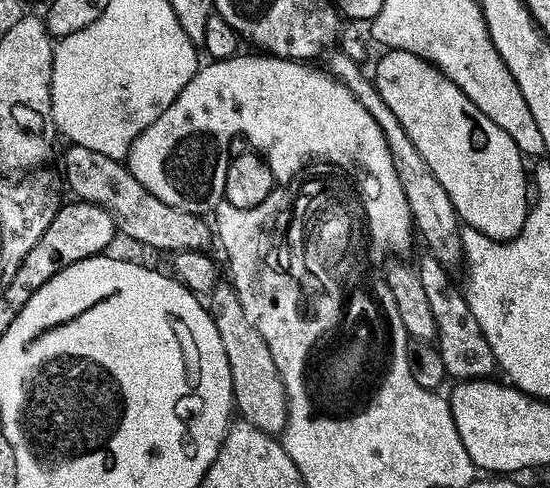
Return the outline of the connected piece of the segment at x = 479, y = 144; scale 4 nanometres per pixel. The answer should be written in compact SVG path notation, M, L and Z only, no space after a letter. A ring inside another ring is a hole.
M391 49L383 54L374 73L372 72L374 86L378 89L380 99L384 101L388 111L392 111L392 115L396 115L400 127L404 127L408 139L412 139L412 147L416 147L416 151L422 156L424 163L432 171L432 175L436 175L440 187L444 187L448 199L454 204L454 210L458 212L459 222L463 226L471 225L475 234L491 237L493 241L509 241L522 230L522 224L528 212L528 173L527 170L526 173L522 170L524 155L516 147L516 143L512 143L512 135L508 135L508 131L500 131L500 127L496 127L496 123L492 123L492 119L488 119L488 115L484 115L482 108L476 103L472 103L468 99L468 95L464 95L464 91L460 91L460 87L456 87L456 83L449 81L434 65L429 65L424 59L420 59L417 53L409 53L403 49Z

